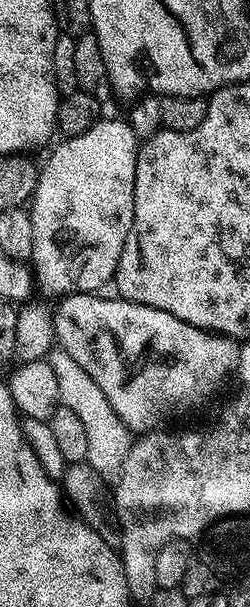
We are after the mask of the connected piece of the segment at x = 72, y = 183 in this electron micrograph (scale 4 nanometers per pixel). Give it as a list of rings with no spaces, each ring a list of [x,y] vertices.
[[[100,118],[91,128],[84,130],[84,134],[67,136],[61,142],[63,144],[53,145],[54,153],[47,158],[46,165],[41,165],[32,203],[36,205],[38,214],[42,212],[42,218],[46,218],[46,210],[58,210],[60,214],[60,210],[68,210],[64,206],[70,206],[70,226],[74,230],[80,228],[84,234],[92,234],[94,230],[94,248],[90,248],[94,250],[94,260],[90,262],[100,266],[94,268],[94,282],[88,282],[88,294],[94,294],[118,269],[124,242],[128,242],[128,234],[132,230],[140,141],[125,119]]]

